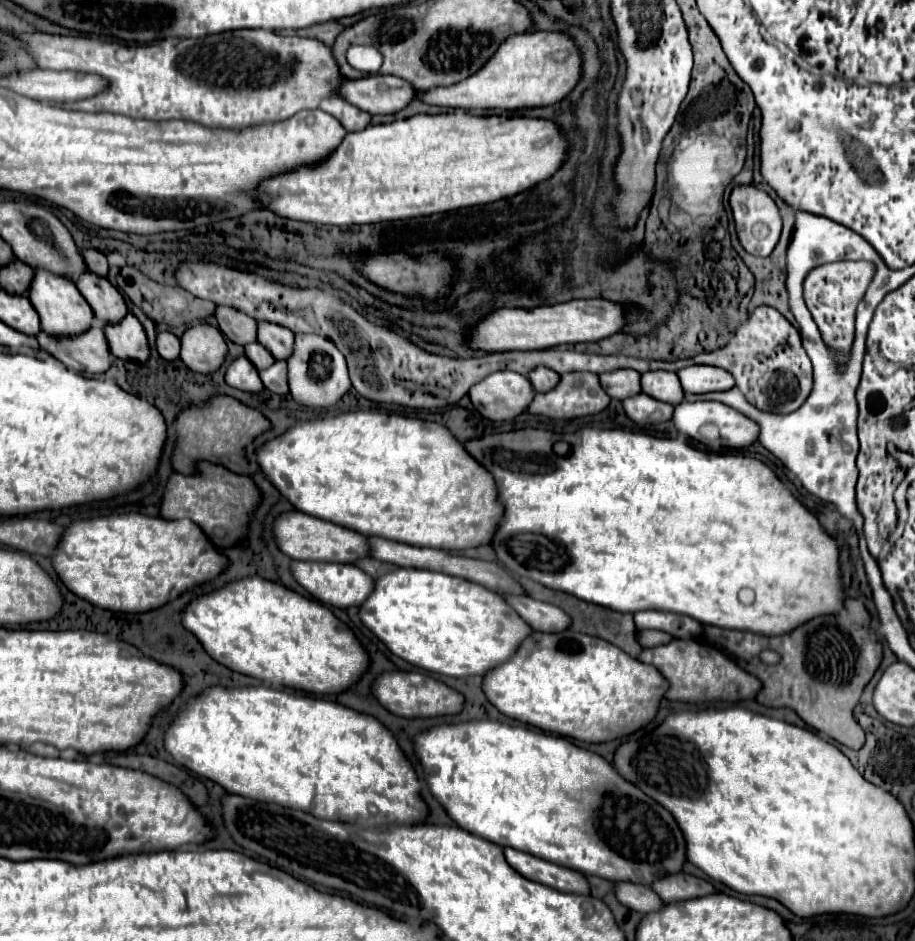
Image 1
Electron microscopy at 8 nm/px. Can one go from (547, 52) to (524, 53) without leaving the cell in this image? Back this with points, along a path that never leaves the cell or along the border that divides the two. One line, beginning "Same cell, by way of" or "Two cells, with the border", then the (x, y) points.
Same cell, by way of (523, 52)

